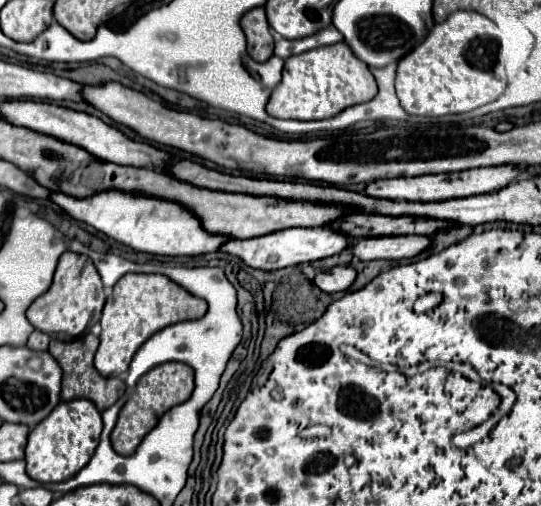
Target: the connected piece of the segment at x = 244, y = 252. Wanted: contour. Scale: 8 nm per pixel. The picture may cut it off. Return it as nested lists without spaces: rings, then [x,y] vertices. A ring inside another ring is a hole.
[[[287,228],[279,232],[271,232],[259,238],[249,238],[249,240],[229,240],[223,244],[223,252],[229,252],[233,256],[239,256],[247,266],[251,268],[263,268],[263,270],[279,270],[285,266],[297,266],[305,262],[315,262],[323,260],[335,254],[341,254],[353,244],[353,238],[347,234],[337,234],[335,230],[325,228]]]

